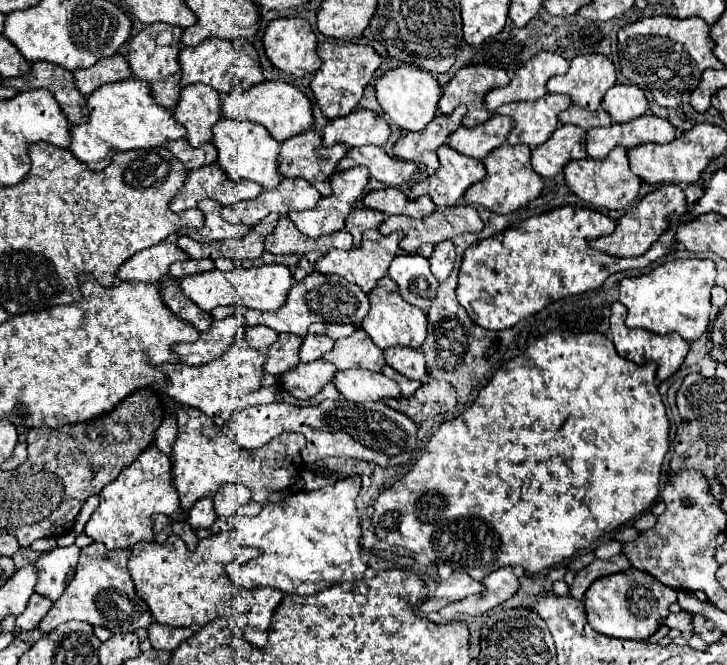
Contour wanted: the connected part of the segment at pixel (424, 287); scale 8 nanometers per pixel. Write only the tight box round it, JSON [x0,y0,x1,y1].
[389,253,439,313]

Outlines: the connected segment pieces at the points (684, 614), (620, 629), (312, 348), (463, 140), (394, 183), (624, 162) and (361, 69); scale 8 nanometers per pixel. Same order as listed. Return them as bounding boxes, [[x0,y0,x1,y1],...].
[[665,611,693,635],[585,569,677,641],[301,335,333,363],[449,115,513,159],[339,147,419,187],[563,145,641,209],[311,41,383,119]]

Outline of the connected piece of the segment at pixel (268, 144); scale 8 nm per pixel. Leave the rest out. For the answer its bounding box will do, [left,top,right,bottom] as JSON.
[213,119,281,189]

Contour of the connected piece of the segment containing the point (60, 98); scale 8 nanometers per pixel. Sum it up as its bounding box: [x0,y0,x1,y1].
[3,61,87,125]

